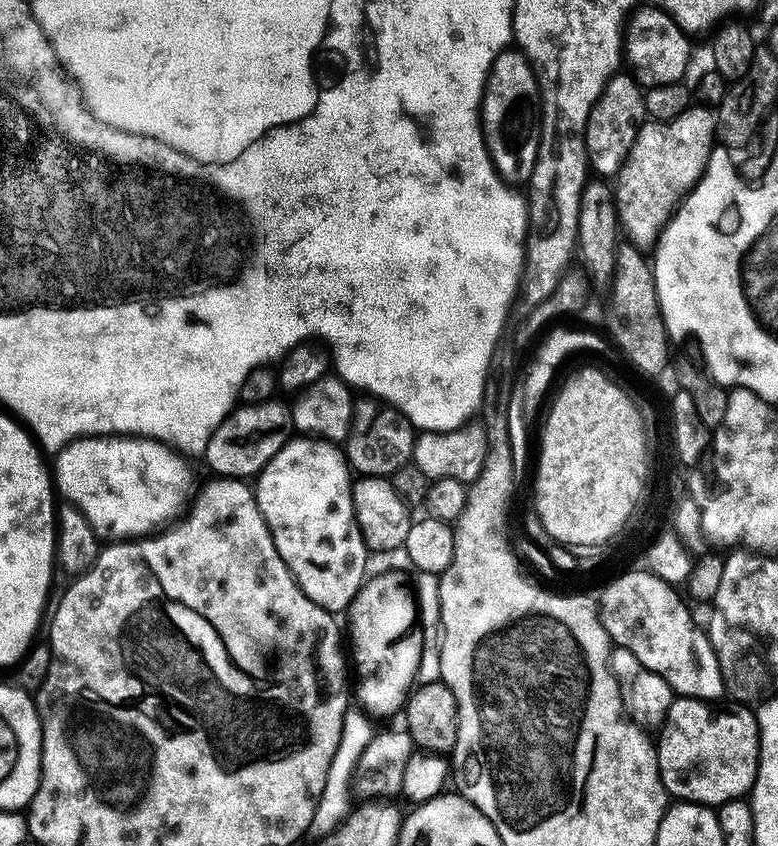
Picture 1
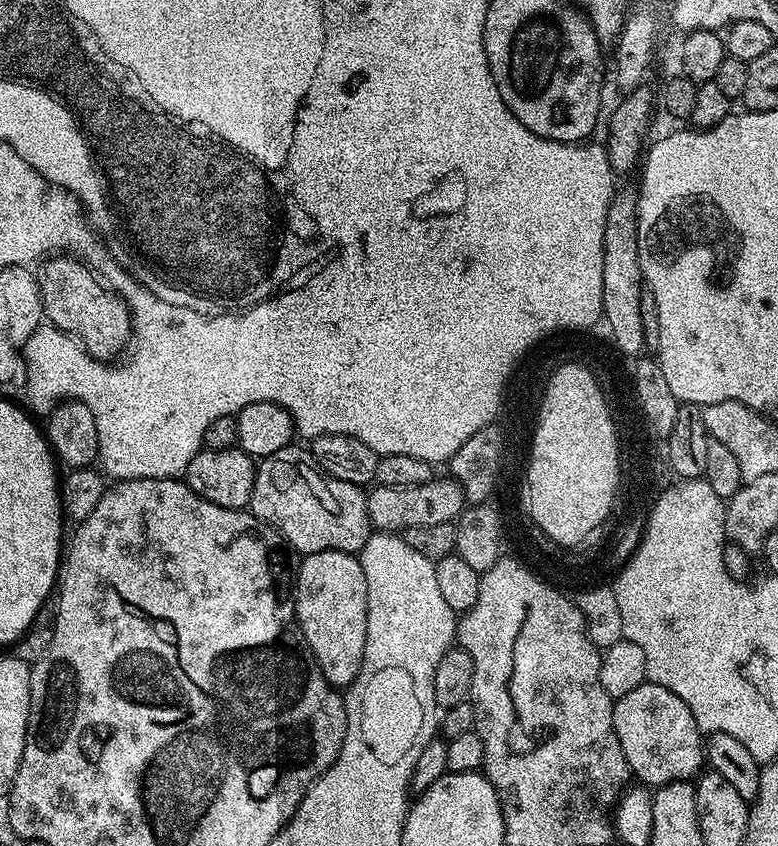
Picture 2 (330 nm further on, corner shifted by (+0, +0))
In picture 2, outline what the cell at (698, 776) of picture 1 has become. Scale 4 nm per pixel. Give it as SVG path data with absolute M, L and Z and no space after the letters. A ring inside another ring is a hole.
M645 682L630 690L630 694L622 694L622 698L615 700L612 713L614 734L618 734L618 742L622 742L622 754L626 754L628 771L635 779L636 776L640 779L637 781L641 785L659 786L679 780L691 781L705 767L705 737L694 722L694 714L690 714L690 706L686 706L674 690Z

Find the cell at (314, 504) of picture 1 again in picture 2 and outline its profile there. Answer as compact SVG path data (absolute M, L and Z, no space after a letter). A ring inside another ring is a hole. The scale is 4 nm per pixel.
M315 552L301 559L294 572L296 621L322 670L337 690L347 689L358 678L366 650L368 595L366 574L351 552Z

